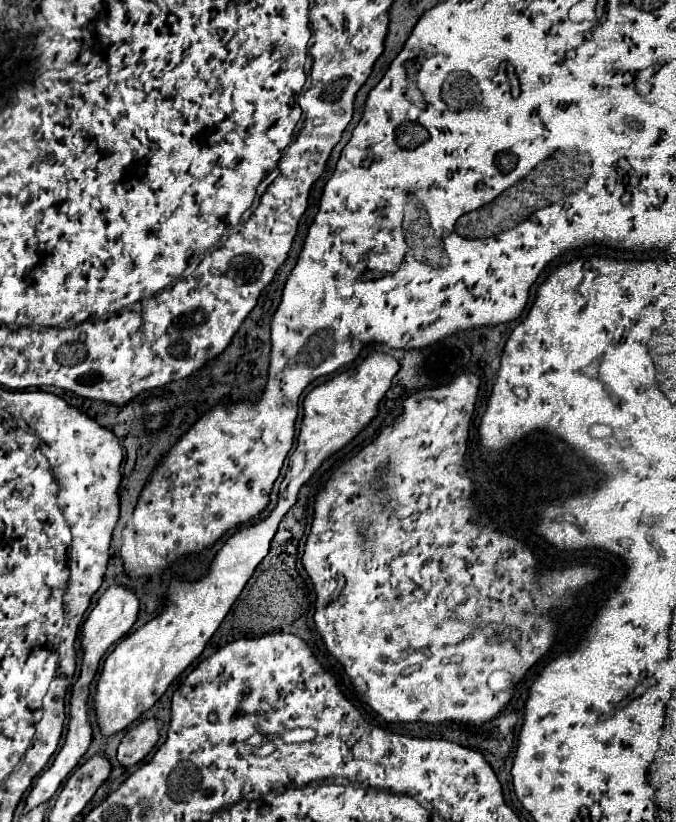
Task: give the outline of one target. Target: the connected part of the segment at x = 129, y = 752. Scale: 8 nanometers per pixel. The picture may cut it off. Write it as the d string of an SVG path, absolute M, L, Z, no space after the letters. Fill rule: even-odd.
M146 719L138 725L132 725L122 743L118 745L118 763L124 767L132 767L140 761L144 761L144 757L154 749L154 745L158 743L158 723L156 719Z

